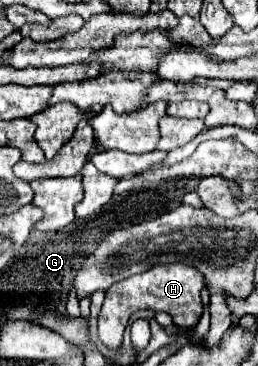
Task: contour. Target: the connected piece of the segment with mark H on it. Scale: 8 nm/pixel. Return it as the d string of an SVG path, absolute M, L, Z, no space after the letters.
M173 263L173 265L155 265L143 275L133 275L129 279L123 279L115 283L115 287L107 289L105 303L99 313L99 339L109 349L119 349L123 341L123 331L129 323L129 317L139 309L151 309L151 311L165 311L173 317L173 323L183 329L195 329L201 313L201 289L203 289L203 275L195 271L195 267L187 267L185 263Z

